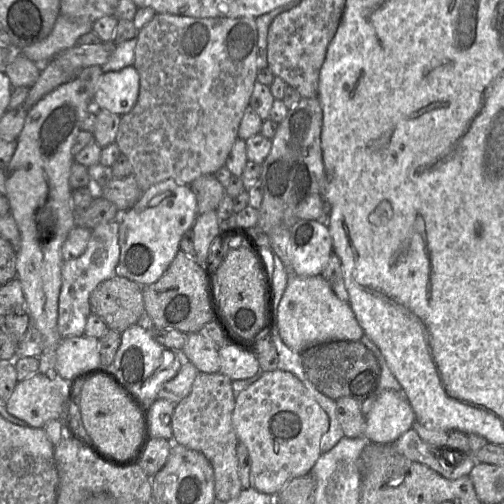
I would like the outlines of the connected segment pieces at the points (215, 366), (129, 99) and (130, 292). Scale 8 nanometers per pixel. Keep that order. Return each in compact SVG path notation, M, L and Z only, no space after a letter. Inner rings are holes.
M200 332L188 335L187 342L182 349L182 357L204 373L220 373L218 348Z
M133 66L103 73L93 96L93 107L96 111L125 115L137 102L139 86L139 74Z
M113 276L101 282L90 297L91 312L101 317L109 329L119 333L145 318L142 286L125 277Z

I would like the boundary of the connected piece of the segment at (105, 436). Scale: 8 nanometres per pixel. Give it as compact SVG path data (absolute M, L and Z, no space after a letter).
M97 375L85 380L80 394L80 411L87 435L103 453L118 459L133 454L141 439L141 417L136 407L107 377Z

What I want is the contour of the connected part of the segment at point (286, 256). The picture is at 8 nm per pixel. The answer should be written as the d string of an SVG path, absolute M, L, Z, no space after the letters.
M274 227L266 233L270 240L273 252L282 260L287 272L287 286L277 308L277 328L284 344L293 351L303 352L314 345L332 341L360 341L364 335L349 303L341 301L330 284L321 276L299 276L295 273L291 262L290 229Z

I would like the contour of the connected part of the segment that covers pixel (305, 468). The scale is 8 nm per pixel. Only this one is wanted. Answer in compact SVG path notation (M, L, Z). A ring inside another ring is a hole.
M281 369L263 372L257 381L236 397L232 422L238 442L246 446L251 459L251 487L268 495L276 495L292 480L311 472L322 454L320 442L330 425L326 412L302 382L292 373Z

